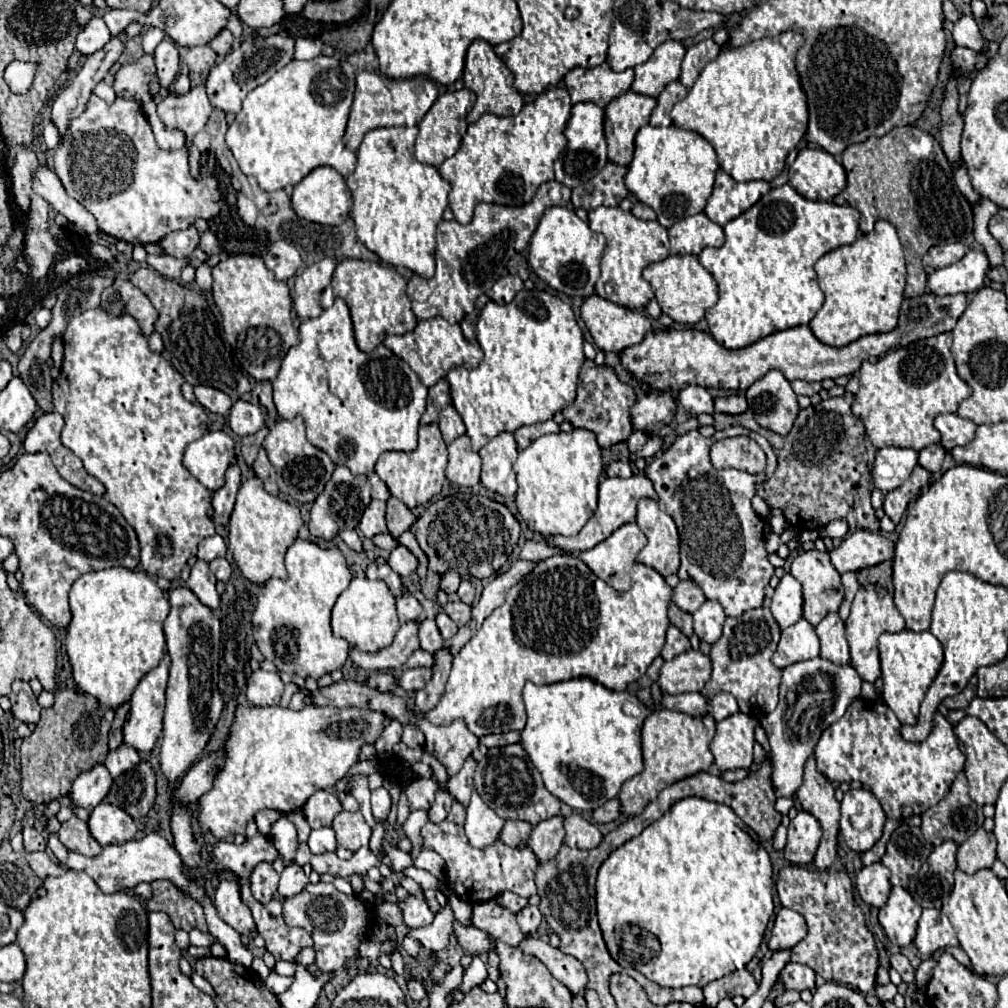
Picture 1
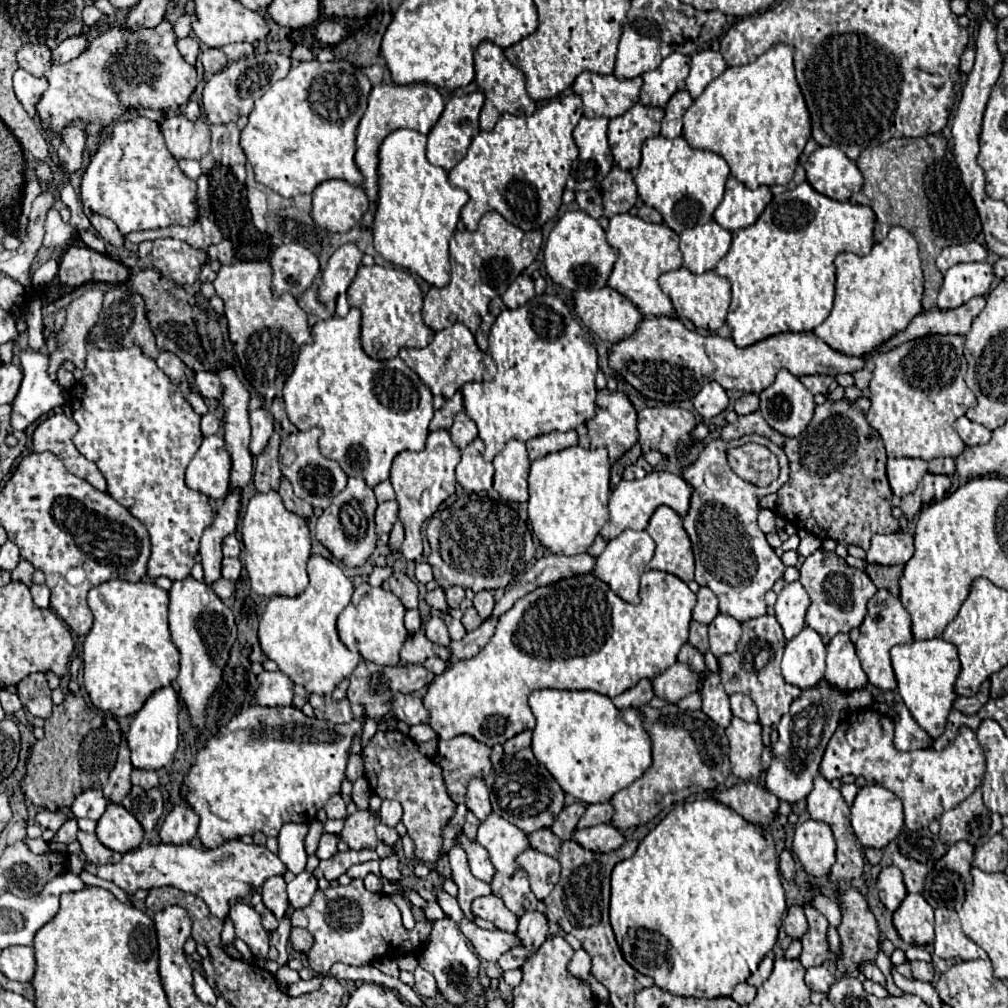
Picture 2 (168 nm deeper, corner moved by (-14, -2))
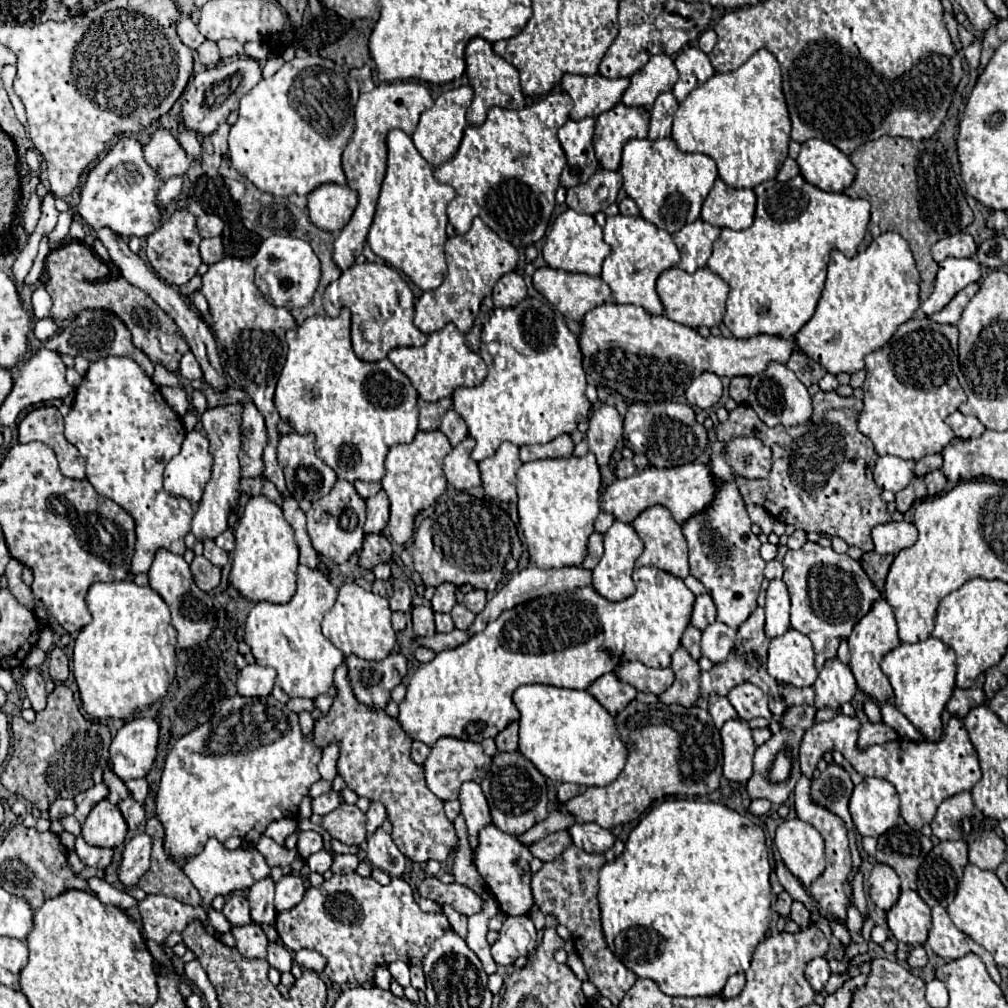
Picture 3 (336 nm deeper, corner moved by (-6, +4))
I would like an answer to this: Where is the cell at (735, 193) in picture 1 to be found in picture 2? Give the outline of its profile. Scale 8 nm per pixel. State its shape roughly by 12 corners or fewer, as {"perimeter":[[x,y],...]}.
{"perimeter":[[727,179],[713,219],[727,231],[751,227],[771,201],[769,187]]}

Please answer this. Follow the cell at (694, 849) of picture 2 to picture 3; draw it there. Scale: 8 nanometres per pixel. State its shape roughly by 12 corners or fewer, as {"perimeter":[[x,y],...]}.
{"perimeter":[[663,801],[599,871],[607,945],[717,995],[771,923],[765,833]]}

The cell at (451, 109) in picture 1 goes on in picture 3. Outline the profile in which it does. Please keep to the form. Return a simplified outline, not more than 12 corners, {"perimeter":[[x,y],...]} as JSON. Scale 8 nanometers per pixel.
{"perimeter":[[471,87],[441,93],[413,133],[439,167],[459,149]]}

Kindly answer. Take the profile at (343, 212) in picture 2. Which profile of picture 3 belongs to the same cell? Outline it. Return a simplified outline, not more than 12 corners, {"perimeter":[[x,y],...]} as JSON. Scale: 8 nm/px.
{"perimeter":[[323,183],[307,195],[311,221],[341,231],[359,195]]}

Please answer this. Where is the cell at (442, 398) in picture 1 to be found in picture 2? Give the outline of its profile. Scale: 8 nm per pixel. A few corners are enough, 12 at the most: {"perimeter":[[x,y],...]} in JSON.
{"perimeter":[[463,397],[433,399],[429,431],[451,429],[453,417],[463,411]]}

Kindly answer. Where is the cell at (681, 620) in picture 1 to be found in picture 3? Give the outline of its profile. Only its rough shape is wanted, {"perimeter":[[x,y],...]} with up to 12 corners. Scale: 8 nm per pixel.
{"perimeter":[[689,625],[681,645],[693,659],[701,657],[701,631]]}

